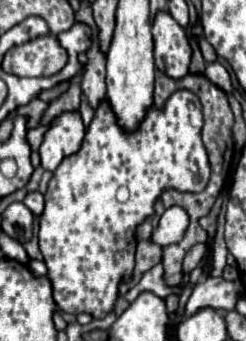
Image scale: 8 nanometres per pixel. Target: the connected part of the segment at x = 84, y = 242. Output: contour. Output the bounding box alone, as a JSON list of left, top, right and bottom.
[38,91,210,319]

